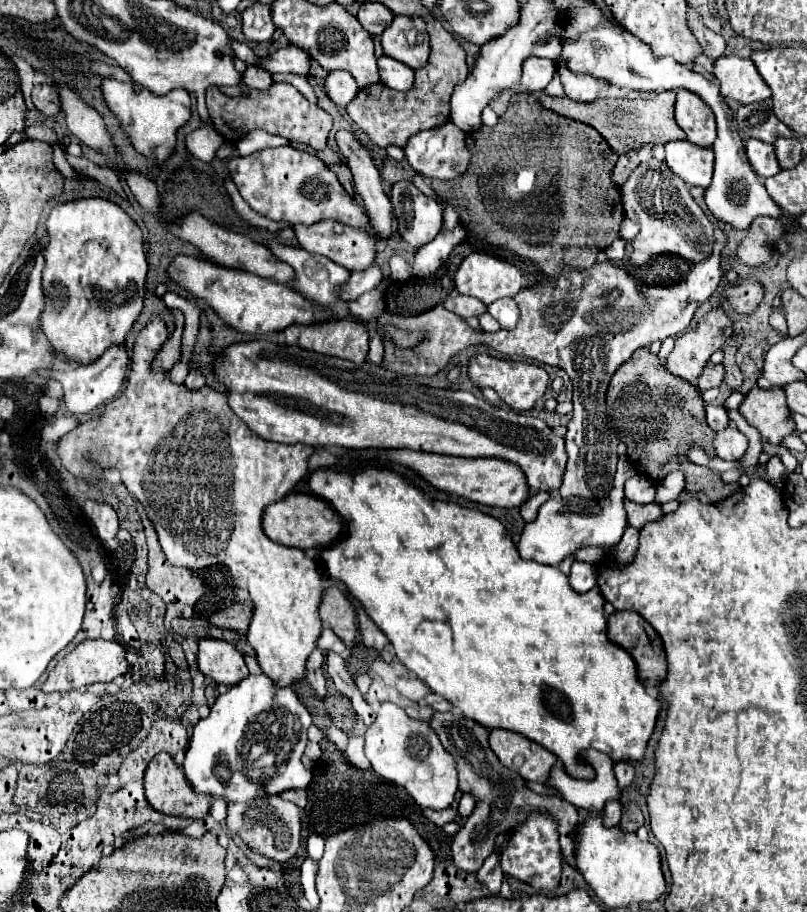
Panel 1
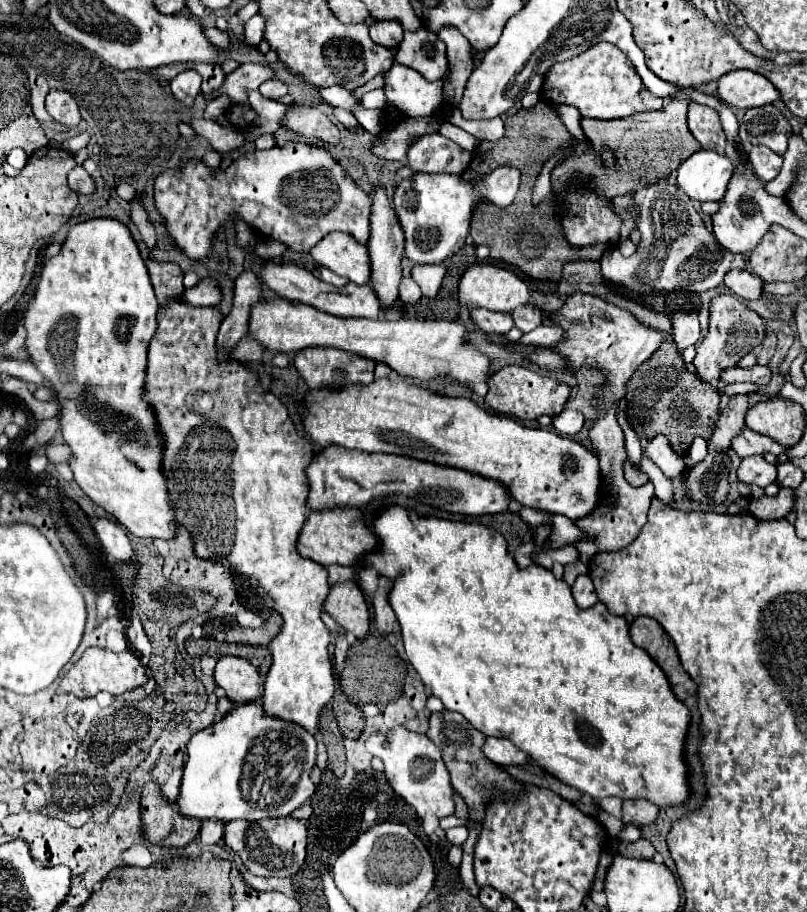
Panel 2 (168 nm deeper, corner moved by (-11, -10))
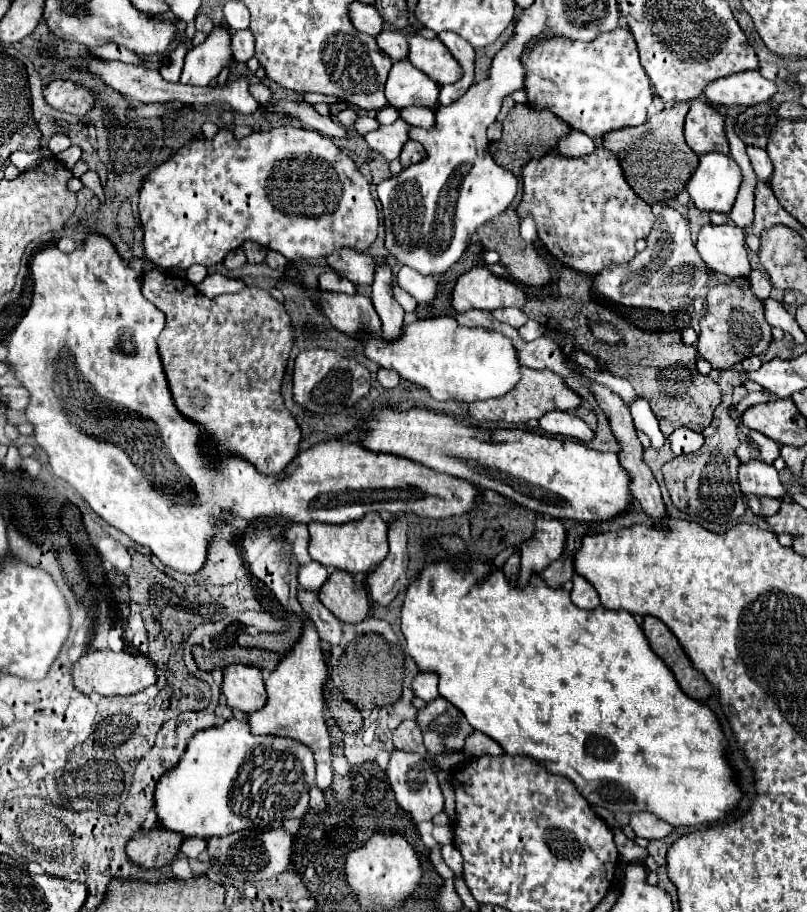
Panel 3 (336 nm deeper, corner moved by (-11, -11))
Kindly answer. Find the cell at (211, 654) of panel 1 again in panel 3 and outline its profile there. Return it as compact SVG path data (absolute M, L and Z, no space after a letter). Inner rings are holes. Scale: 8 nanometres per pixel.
M247 665L225 667L221 691L227 697L227 705L243 713L253 713L261 709L267 701L261 671L251 665L249 667Z

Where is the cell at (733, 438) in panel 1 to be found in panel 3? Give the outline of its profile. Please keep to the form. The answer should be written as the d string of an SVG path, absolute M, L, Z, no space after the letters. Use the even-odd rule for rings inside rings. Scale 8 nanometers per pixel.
M749 461L749 463L739 465L739 485L741 485L743 493L767 495L767 497L785 495L777 469L773 465L765 465L761 461Z

